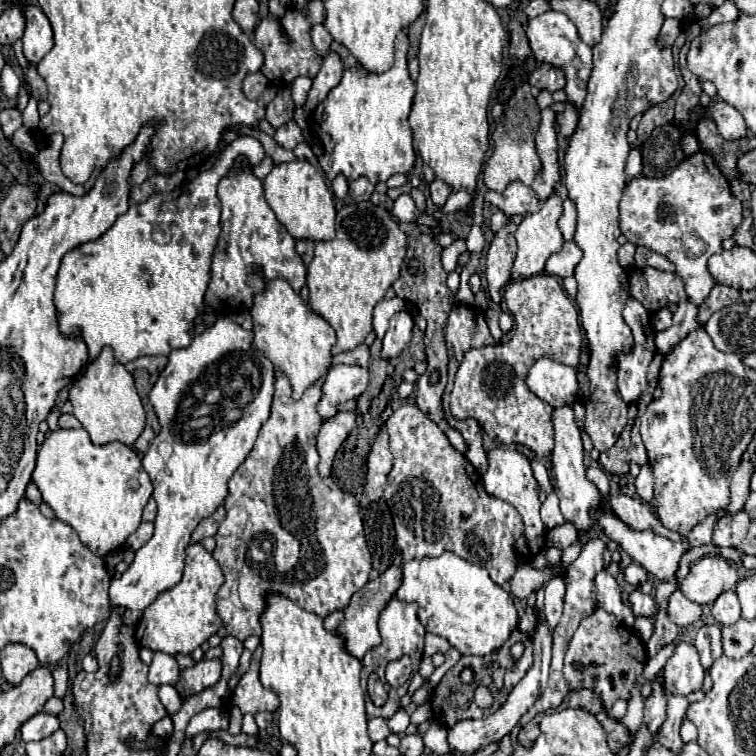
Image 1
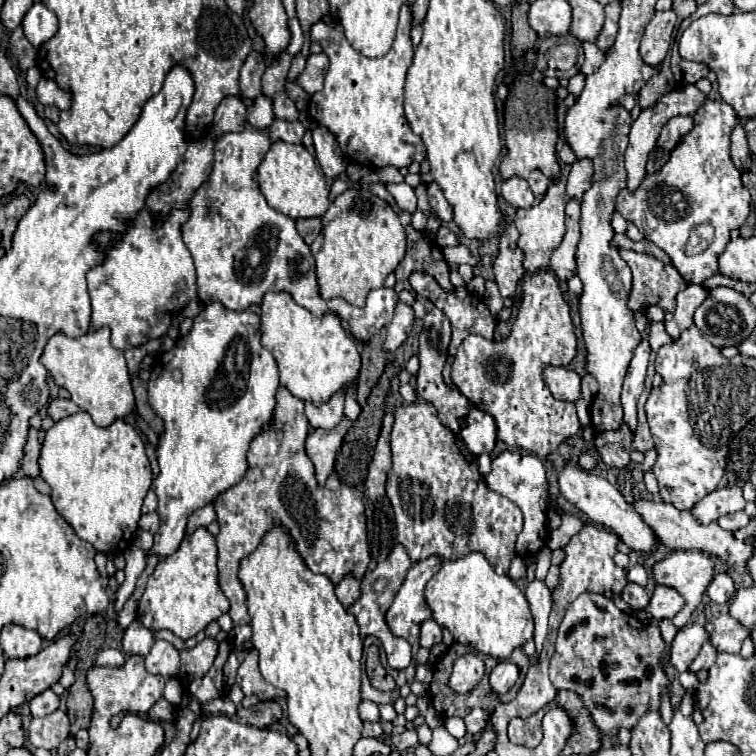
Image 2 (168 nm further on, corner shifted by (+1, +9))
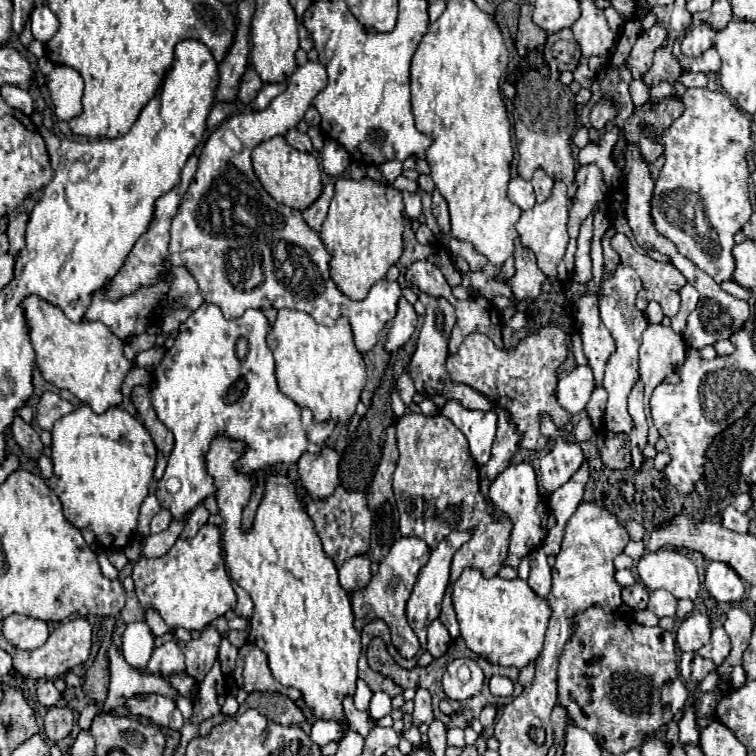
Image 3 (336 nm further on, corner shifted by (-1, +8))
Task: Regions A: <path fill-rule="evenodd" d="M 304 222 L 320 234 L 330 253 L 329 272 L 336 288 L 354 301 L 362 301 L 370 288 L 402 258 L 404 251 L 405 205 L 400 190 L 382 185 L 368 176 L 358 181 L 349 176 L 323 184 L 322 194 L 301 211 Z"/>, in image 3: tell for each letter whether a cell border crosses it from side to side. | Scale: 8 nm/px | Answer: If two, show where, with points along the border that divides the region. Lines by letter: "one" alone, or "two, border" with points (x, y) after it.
A: two, border (335, 182), (327, 215), (321, 224), (319, 232)

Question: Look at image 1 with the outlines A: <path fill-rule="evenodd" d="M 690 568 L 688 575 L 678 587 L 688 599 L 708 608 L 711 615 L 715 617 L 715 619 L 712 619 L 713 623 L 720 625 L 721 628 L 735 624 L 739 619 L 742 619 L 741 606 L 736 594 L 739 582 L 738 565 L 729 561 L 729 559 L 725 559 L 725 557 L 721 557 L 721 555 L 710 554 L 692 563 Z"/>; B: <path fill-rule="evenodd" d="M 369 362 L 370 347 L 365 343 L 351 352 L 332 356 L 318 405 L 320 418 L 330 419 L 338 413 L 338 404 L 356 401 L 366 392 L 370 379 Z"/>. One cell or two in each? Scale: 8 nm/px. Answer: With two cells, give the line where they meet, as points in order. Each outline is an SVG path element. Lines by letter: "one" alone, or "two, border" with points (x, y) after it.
A: two, border (735, 590), (725, 590), (707, 607)
B: two, border (366, 366), (339, 363), (330, 368)

